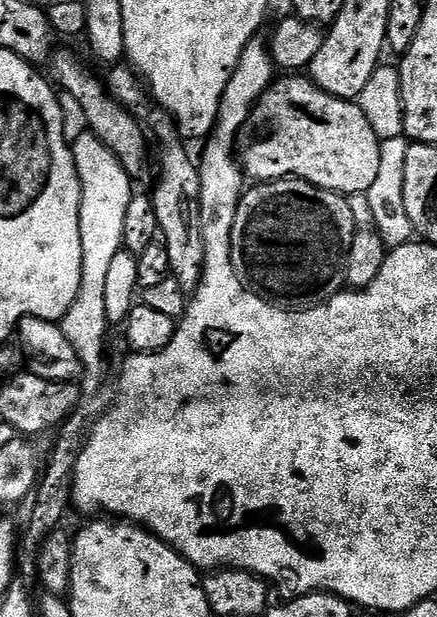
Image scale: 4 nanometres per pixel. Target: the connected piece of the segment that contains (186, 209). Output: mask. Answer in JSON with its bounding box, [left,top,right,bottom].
[106,66,204,294]

